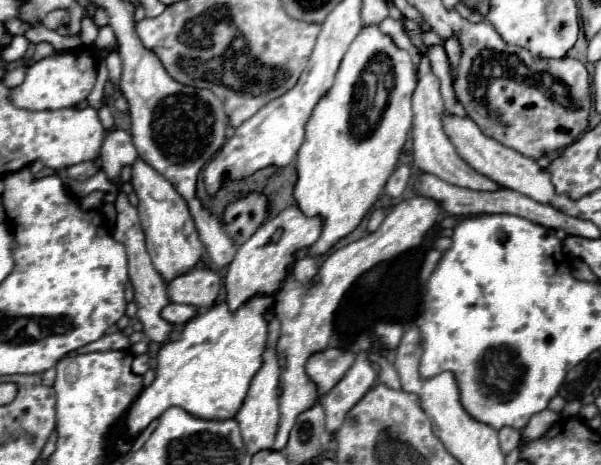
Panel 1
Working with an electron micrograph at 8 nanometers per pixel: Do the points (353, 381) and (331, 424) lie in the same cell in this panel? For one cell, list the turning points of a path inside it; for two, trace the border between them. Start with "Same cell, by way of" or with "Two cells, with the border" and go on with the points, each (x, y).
Same cell, by way of (352, 395), (331, 410)

